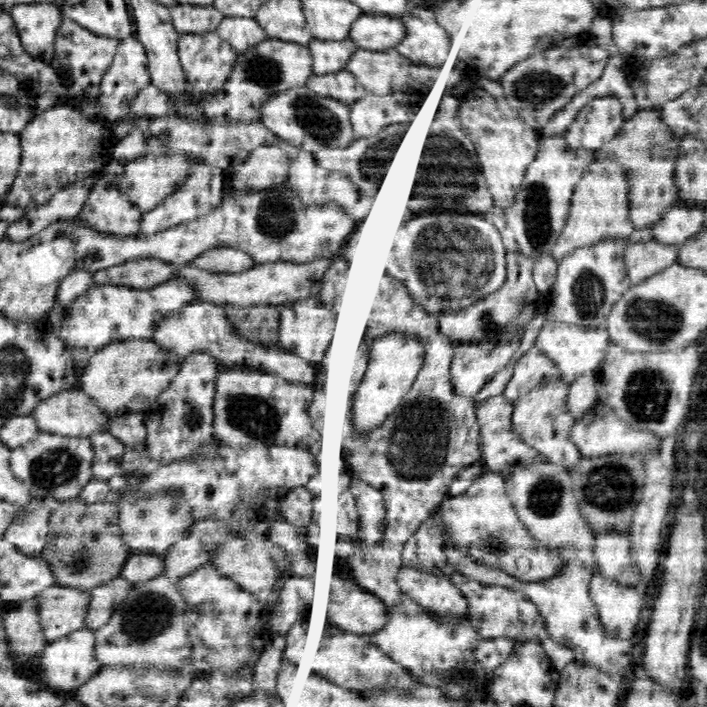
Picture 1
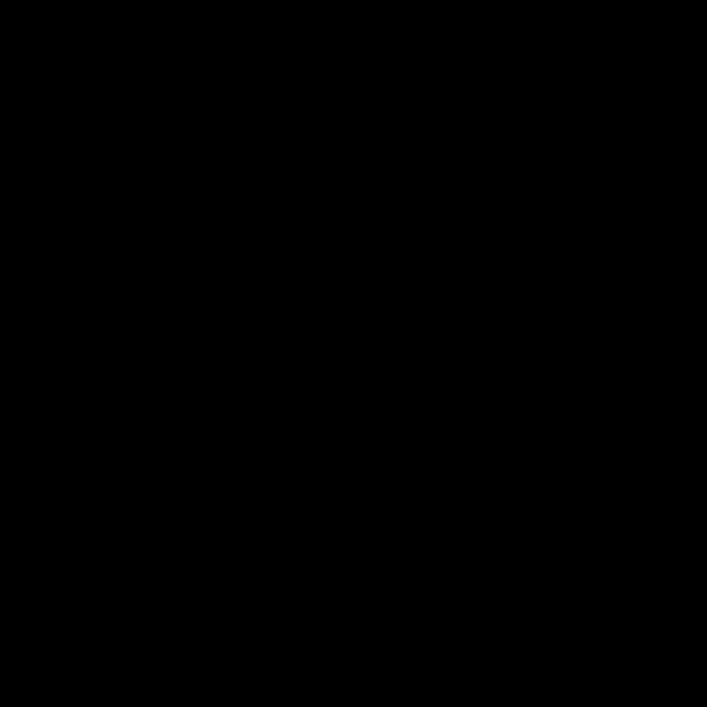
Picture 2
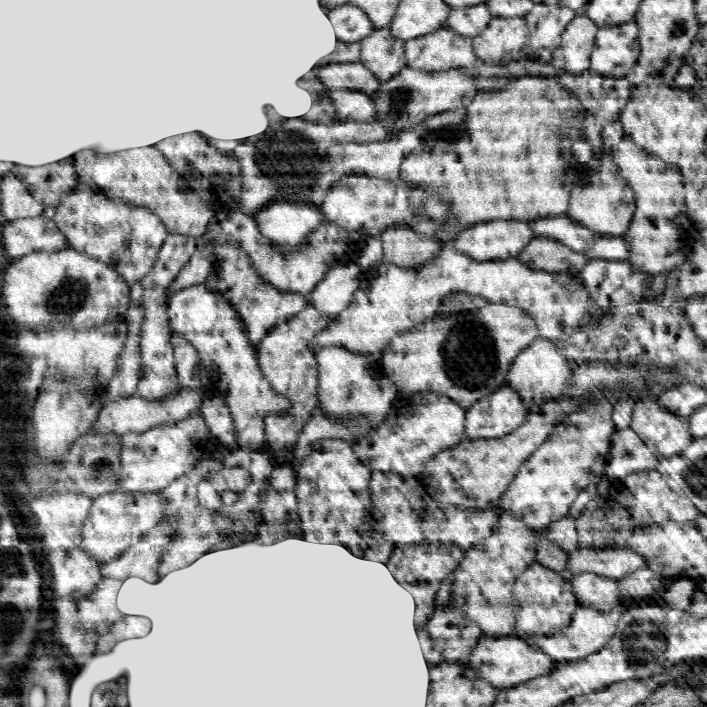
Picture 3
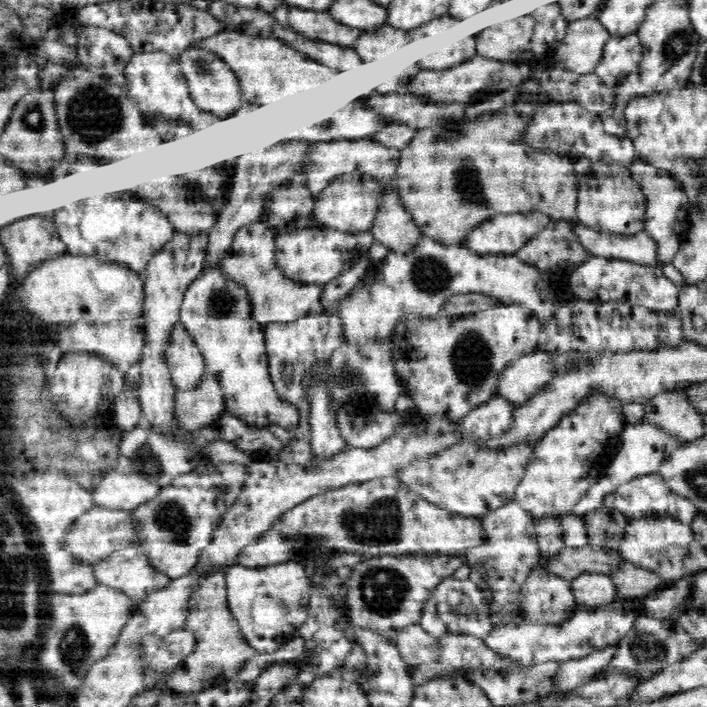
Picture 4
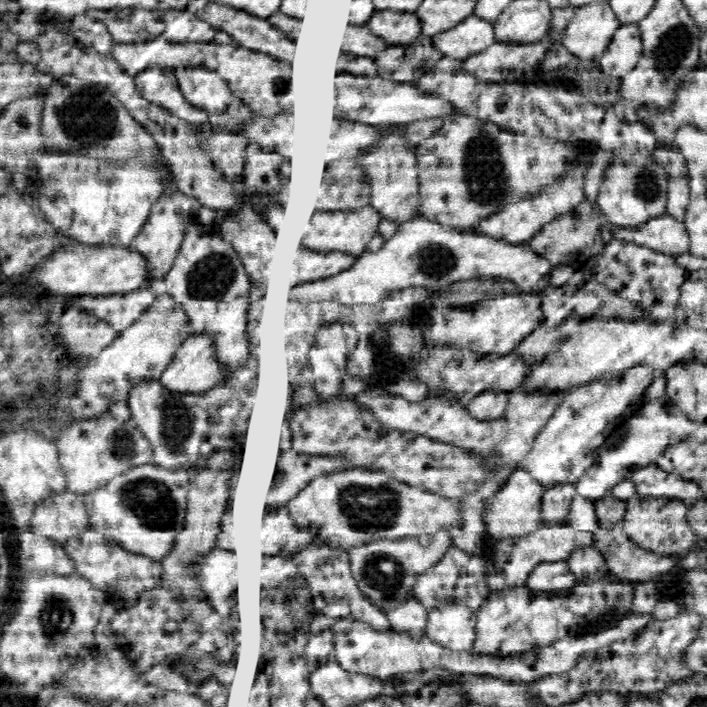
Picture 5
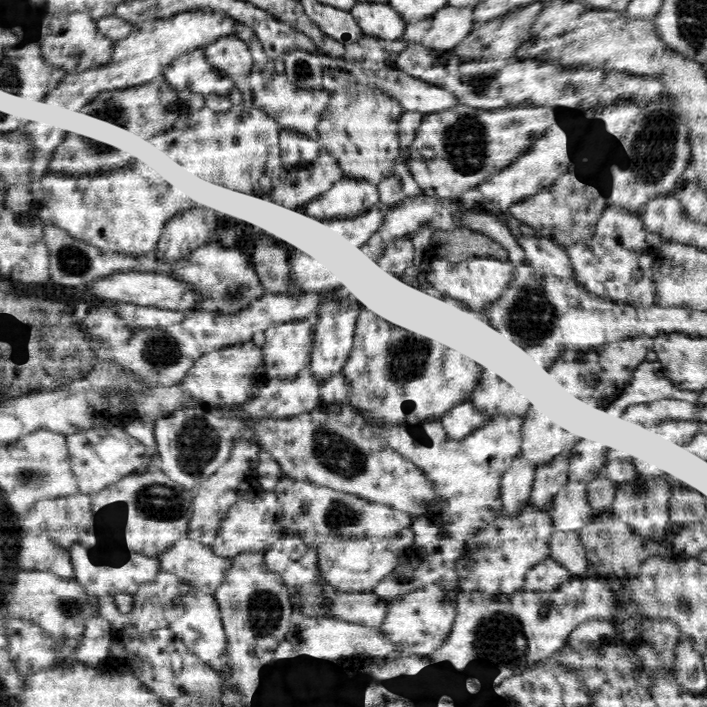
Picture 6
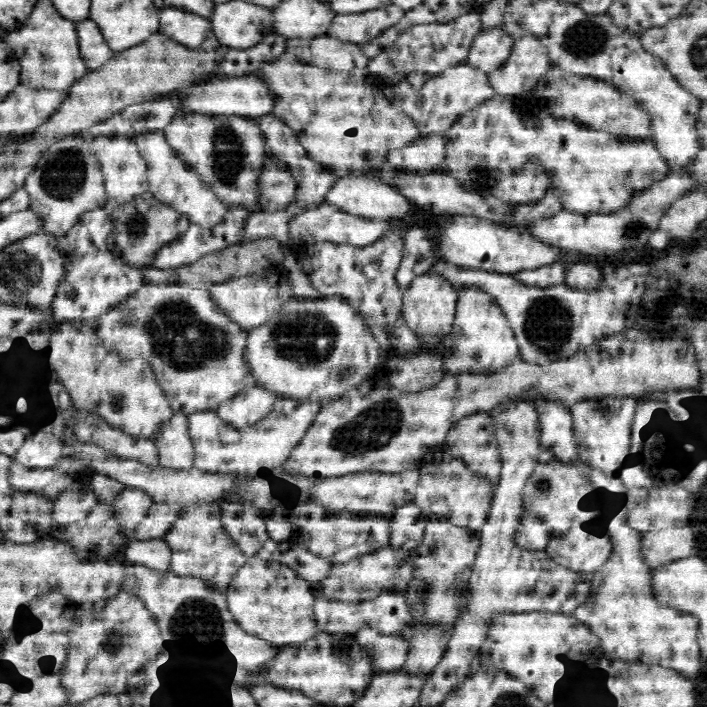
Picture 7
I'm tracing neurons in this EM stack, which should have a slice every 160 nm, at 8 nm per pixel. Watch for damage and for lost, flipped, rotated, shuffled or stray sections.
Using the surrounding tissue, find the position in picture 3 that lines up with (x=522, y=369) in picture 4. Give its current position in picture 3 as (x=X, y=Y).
(x=519, y=362)

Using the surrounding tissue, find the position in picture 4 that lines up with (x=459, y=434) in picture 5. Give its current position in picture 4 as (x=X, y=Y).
(x=453, y=444)

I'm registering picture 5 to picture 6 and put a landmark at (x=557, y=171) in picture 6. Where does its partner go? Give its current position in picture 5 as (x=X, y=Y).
(x=567, y=195)

